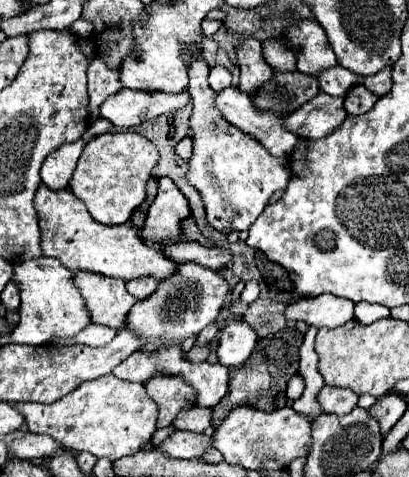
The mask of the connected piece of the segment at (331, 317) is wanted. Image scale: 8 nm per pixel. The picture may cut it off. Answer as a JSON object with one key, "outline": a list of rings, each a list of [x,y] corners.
{"outline":[[[337,295],[307,297],[285,307],[285,319],[305,321],[313,327],[339,327],[353,319],[353,301]]]}

